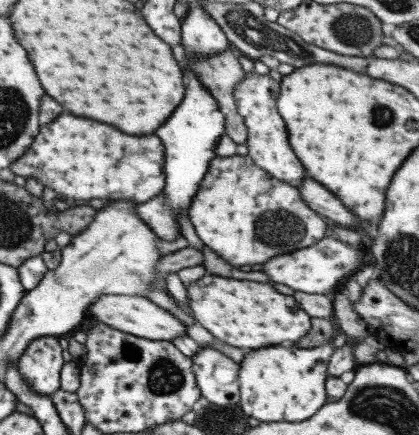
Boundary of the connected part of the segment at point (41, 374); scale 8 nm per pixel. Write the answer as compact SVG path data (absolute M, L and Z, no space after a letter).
M42 336L23 349L16 369L31 390L50 397L59 388L59 371L63 364L58 337Z

